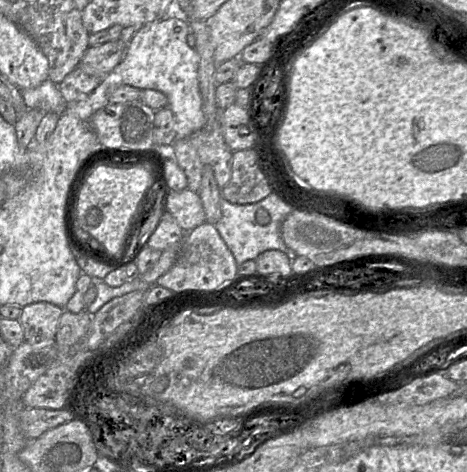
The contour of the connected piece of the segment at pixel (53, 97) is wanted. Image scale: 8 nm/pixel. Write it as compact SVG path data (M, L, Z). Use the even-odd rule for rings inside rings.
M46 80L40 86L32 89L21 90L21 95L27 108L38 109L43 113L62 114L65 101L59 90L58 84Z

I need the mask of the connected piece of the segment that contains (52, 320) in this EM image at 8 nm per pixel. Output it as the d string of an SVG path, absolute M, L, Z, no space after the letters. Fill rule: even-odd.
M36 302L22 308L20 323L24 339L29 344L55 339L59 319L64 308L49 302Z

